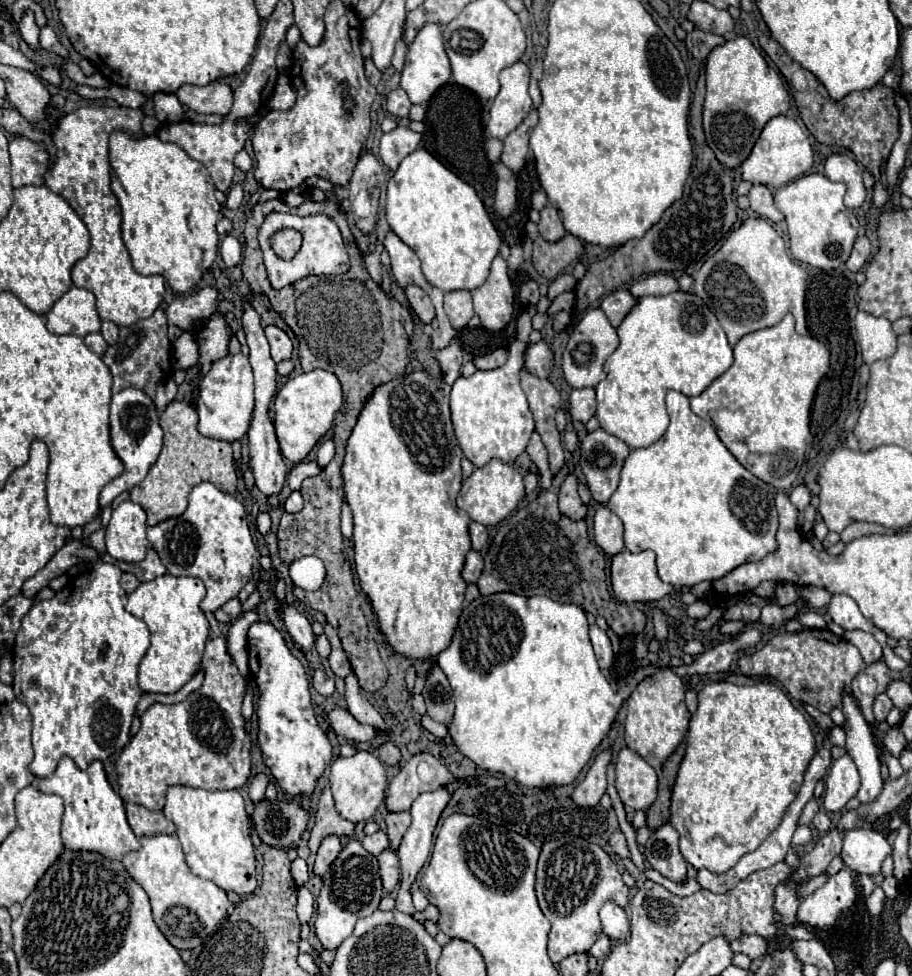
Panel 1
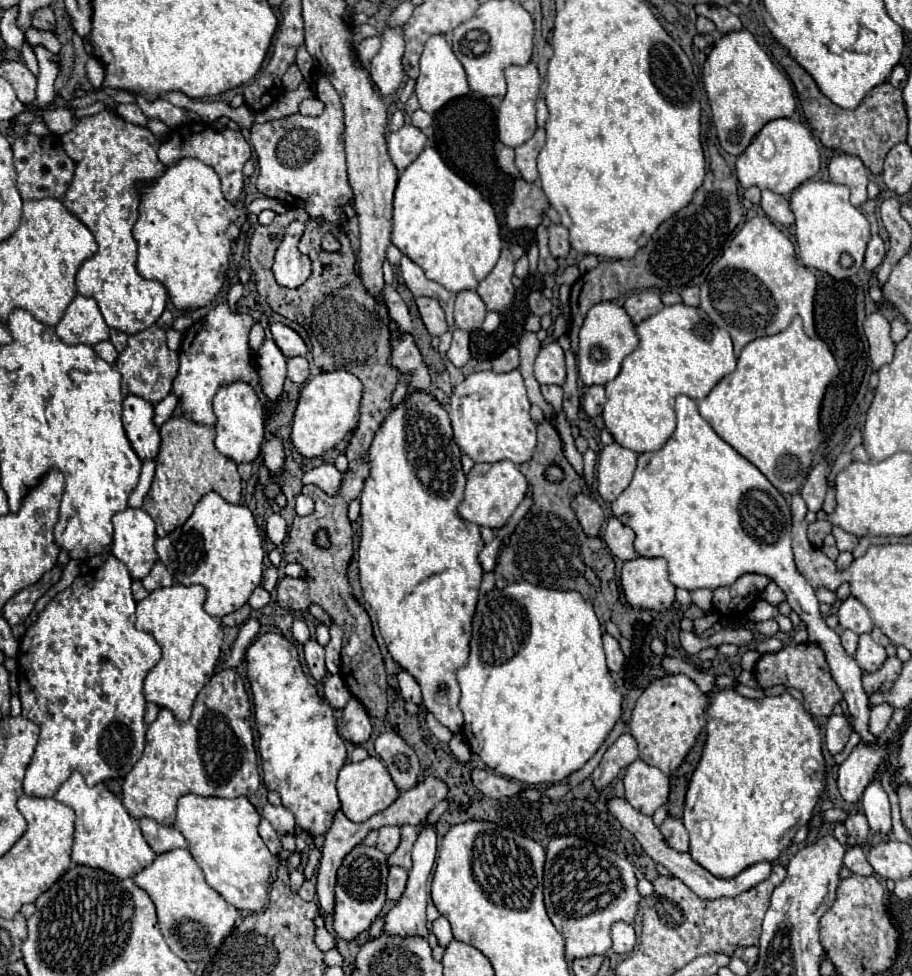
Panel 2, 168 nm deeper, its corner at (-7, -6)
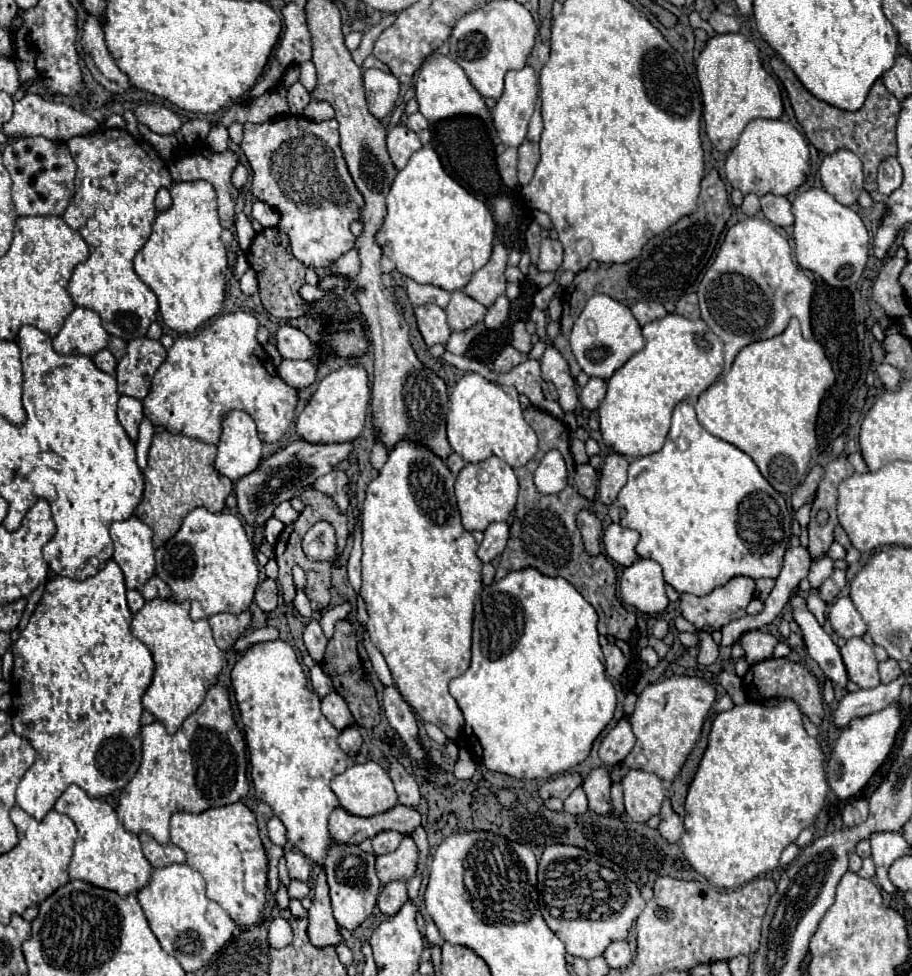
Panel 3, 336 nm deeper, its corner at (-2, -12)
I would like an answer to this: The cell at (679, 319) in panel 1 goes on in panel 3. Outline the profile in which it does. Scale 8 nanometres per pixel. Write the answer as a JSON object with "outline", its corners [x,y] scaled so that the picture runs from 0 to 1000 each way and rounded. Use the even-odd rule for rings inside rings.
{"outline":[[[742,322],[716,328],[705,334],[709,352],[690,367],[666,393],[666,406],[655,418],[661,453],[677,465],[701,469],[725,461],[736,436],[736,422],[747,410],[762,410],[793,379],[793,352],[766,328]]]}

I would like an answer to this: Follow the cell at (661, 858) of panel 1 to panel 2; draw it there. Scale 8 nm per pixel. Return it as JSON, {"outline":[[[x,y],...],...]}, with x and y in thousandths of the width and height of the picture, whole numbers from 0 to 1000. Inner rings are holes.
{"outline":[[[732,836],[728,840],[728,844],[724,846],[724,852],[726,852],[726,857],[728,857],[728,861],[730,861],[730,865],[735,869],[739,869],[741,873],[754,873],[757,859],[754,859],[754,852],[752,852],[752,848],[750,848],[746,838]]]}

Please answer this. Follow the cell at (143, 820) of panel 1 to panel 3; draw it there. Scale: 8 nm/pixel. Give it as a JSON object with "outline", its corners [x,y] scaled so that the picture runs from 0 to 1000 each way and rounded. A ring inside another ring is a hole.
{"outline":[[[152,855],[155,861],[155,869],[159,879],[163,881],[163,885],[168,889],[177,889],[177,887],[185,887],[185,885],[198,885],[203,883],[203,875],[198,869],[194,869],[192,865],[172,865],[163,855]]]}

